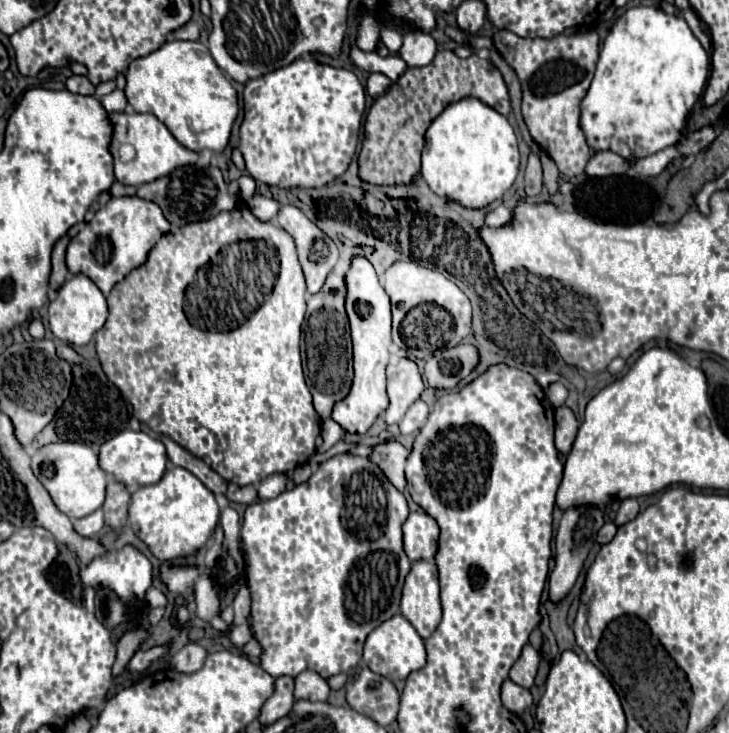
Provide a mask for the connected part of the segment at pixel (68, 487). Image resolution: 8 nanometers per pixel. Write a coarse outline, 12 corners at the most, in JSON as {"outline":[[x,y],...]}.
{"outline":[[78,442],[34,452],[32,470],[70,520],[102,508],[106,472]]}

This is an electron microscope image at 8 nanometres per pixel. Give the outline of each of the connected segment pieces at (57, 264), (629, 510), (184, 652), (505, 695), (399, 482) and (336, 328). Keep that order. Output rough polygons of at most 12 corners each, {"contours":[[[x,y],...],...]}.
{"contours":[[[64,236],[52,250],[50,290],[56,292],[68,278],[64,262],[70,238]],[[634,498],[622,500],[614,524],[634,520],[638,514],[638,502]],[[188,642],[170,660],[178,672],[202,668],[206,650]],[[512,680],[502,686],[502,702],[514,714],[534,704],[530,690]],[[380,442],[370,456],[402,492],[410,450]],[[344,276],[308,296],[306,384],[322,420],[350,392]]]}

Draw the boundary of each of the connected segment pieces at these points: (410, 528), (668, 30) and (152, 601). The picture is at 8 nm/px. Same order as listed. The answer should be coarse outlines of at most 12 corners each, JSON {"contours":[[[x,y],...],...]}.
{"contours":[[[412,512],[404,524],[404,552],[434,562],[440,528]],[[628,8],[580,126],[636,160],[676,144],[710,56],[682,18]],[[158,588],[146,592],[148,608],[166,606],[168,598]]]}

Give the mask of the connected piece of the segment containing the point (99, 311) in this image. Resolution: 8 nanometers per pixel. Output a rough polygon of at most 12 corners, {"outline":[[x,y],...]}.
{"outline":[[78,274],[48,306],[58,340],[84,346],[104,326],[98,286]]}

